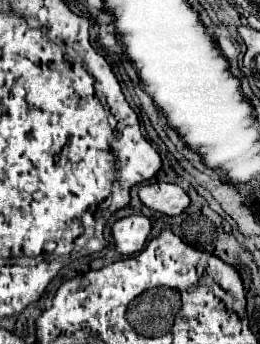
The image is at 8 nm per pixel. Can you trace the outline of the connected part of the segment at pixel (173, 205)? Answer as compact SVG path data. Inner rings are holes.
M152 182L144 184L138 190L138 196L144 206L162 212L166 216L178 216L190 206L188 194L176 186L176 184L166 184L166 182Z

